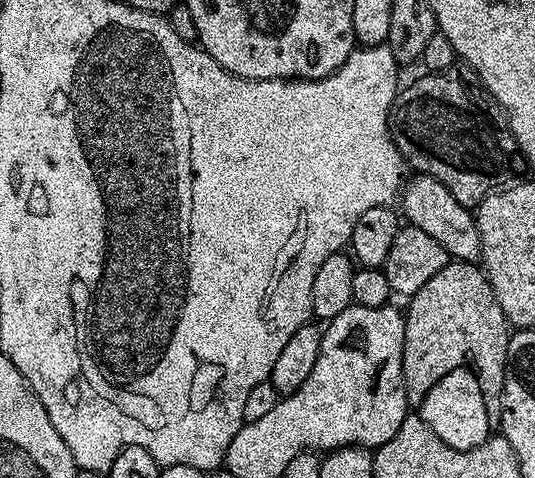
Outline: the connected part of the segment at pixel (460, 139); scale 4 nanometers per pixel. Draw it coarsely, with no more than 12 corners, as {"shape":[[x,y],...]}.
{"shape":[[470,65],[426,72],[389,108],[418,174],[476,207],[517,141]]}

